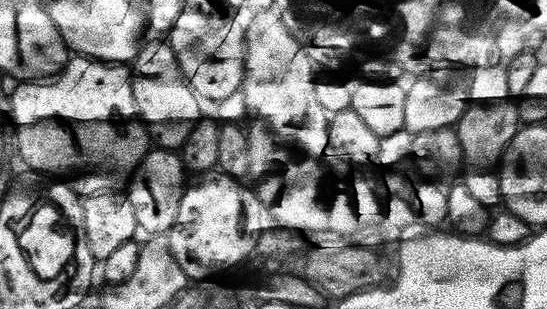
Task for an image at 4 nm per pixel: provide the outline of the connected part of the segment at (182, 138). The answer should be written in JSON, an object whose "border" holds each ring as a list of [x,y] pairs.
{"border":[[[166,42],[146,44],[137,51],[135,61],[130,68],[134,94],[132,106],[135,115],[137,117],[140,115],[139,119],[149,129],[152,127],[156,131],[155,143],[159,147],[180,150],[187,143],[193,125],[202,115],[197,103],[194,102],[190,86],[180,72],[175,50]]]}

